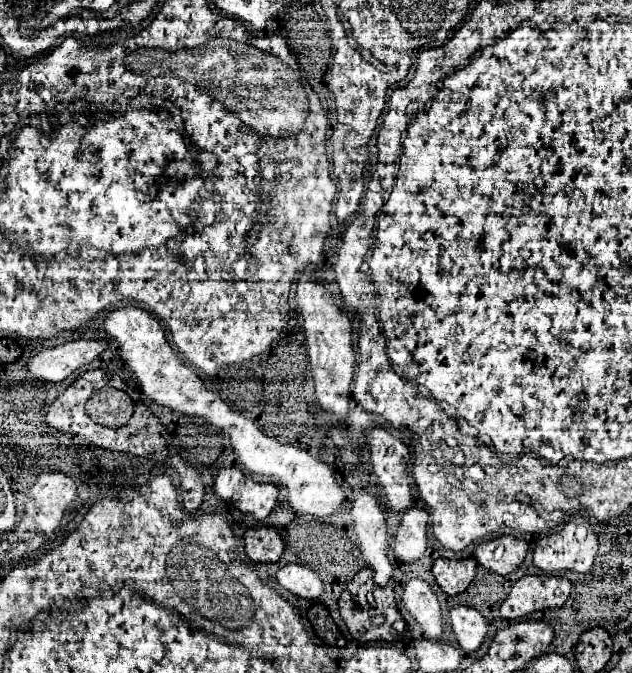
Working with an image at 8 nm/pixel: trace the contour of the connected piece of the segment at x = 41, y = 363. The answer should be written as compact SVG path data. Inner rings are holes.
M76 340L48 350L40 350L26 364L26 372L46 382L62 382L78 368L90 364L100 352L106 350L102 340Z

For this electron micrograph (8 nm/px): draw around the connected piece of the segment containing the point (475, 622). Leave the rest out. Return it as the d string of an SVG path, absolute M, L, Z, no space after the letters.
M454 606L448 614L448 622L454 638L464 652L474 652L482 644L488 624L484 616L472 606Z

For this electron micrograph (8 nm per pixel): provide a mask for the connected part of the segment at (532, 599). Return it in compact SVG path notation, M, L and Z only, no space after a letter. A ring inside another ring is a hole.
M524 576L520 578L508 598L502 602L502 618L522 618L538 610L564 606L570 594L570 582L564 576Z

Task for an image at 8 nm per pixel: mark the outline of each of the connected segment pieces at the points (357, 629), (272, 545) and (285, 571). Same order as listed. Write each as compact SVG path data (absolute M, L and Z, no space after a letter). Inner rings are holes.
M362 568L362 570L348 582L346 590L342 592L342 596L340 596L340 600L338 600L338 612L340 612L342 620L346 622L350 634L352 634L356 640L360 640L360 642L376 642L376 640L388 640L388 642L392 642L392 640L400 638L400 634L392 628L392 622L394 622L394 620L400 620L398 610L396 610L396 604L394 604L394 584L390 582L390 584L386 584L384 588L378 586L378 584L374 584L374 582L372 582L372 570L368 570L368 568ZM380 612L384 612L384 614L390 612L392 616L388 618L388 622L376 626L376 624L372 624L372 616L376 616L376 614L380 614Z
M250 528L244 534L244 550L252 562L278 562L284 542L274 528Z
M288 564L288 566L280 568L276 574L276 580L284 590L292 592L298 598L312 600L324 592L324 584L318 578L318 574L308 570L302 564Z

